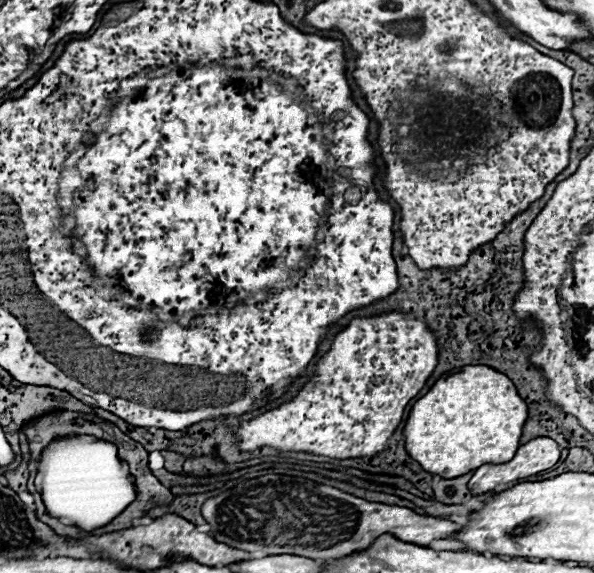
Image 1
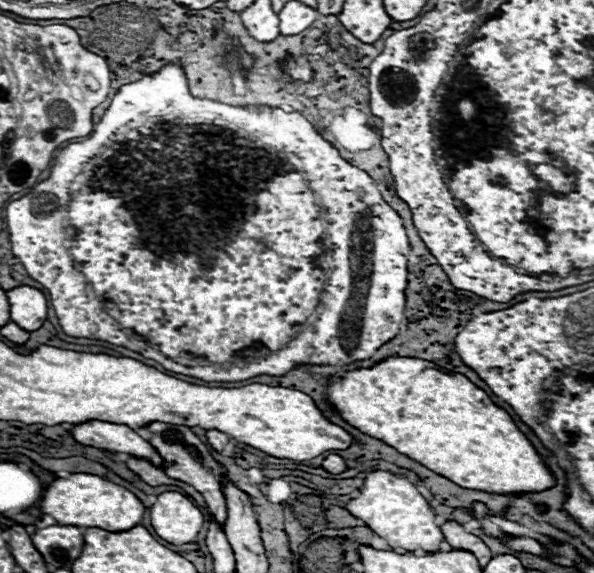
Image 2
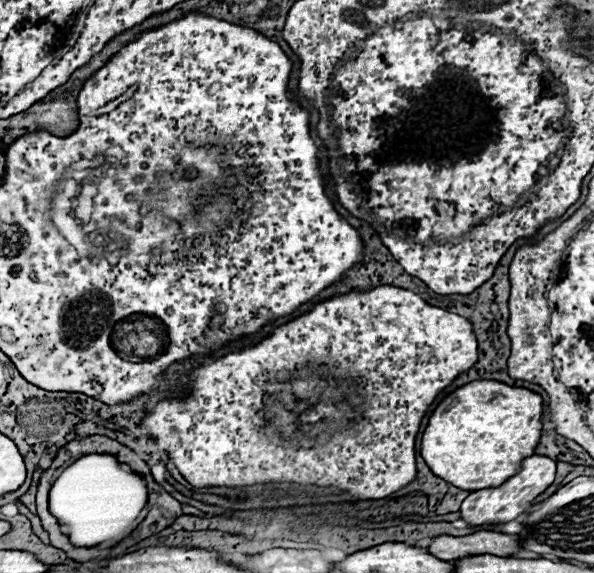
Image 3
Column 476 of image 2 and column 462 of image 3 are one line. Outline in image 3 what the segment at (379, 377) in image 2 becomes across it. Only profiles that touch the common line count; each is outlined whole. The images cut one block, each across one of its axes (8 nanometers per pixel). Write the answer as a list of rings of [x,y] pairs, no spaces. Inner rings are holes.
[[[496,380],[470,382],[452,392],[450,396],[446,396],[430,416],[422,436],[422,458],[426,460],[430,470],[438,478],[446,480],[450,486],[468,492],[496,488],[498,484],[504,484],[510,476],[514,476],[520,470],[524,458],[534,454],[542,434],[542,416],[544,416],[542,396],[532,390],[514,388]]]

